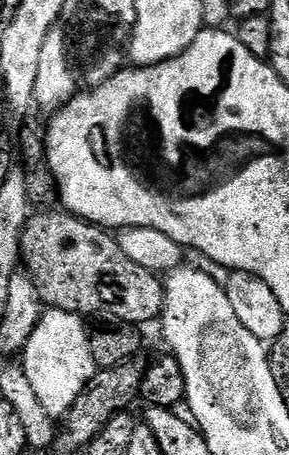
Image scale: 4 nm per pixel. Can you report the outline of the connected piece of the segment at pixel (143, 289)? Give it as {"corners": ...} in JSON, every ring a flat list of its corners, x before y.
{"corners":[[58,210,31,213,23,228,21,261,30,269,29,277,37,284,43,303,83,316,106,314,102,316,120,322,161,319,166,303,163,279,153,270,140,268,136,260,128,260,113,233]]}

